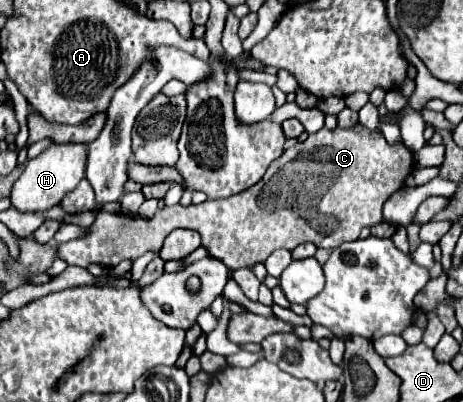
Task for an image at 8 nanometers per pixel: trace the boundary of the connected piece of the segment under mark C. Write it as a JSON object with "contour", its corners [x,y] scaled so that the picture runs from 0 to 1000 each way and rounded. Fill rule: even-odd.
{"contour":[[[771,311],[767,321],[728,316],[724,326],[711,326],[698,316],[689,331],[667,336],[663,351],[641,356],[637,366],[620,371],[603,396],[594,396],[559,455],[503,490],[451,495],[434,510],[408,510],[408,515],[382,505],[374,515],[343,520],[326,545],[309,545],[300,535],[214,525],[201,560],[188,570],[184,590],[132,604],[123,614],[123,639],[145,649],[145,659],[192,664],[197,654],[210,654],[218,664],[240,669],[257,659],[266,644],[292,649],[317,624],[343,629],[352,595],[374,570],[425,575],[434,585],[434,614],[447,619],[451,639],[486,654],[495,674],[521,664],[542,669],[551,654],[572,654],[572,644],[590,624],[598,619],[633,624],[650,604],[676,604],[680,614],[693,619],[724,619],[745,600],[775,595],[775,575],[784,565],[806,565],[827,550],[823,535],[827,505],[870,465],[870,445],[888,435],[892,420],[896,420],[892,381],[870,356],[840,361],[819,321],[793,321],[784,311]]]}

